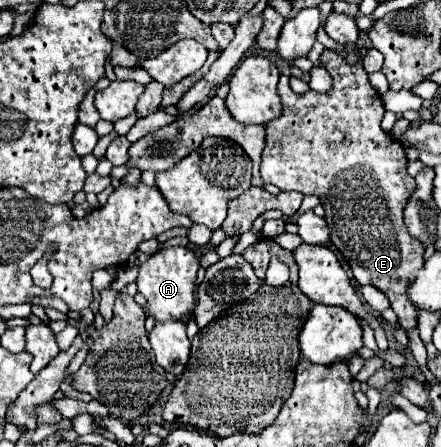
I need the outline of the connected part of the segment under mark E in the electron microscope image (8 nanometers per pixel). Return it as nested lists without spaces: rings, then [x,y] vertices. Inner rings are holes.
[[[324,50],[320,64],[332,76],[332,88],[326,94],[308,92],[294,94],[290,90],[290,76],[280,76],[278,94],[282,98],[284,112],[278,120],[272,120],[266,126],[266,148],[262,152],[260,174],[266,184],[274,184],[280,190],[296,190],[308,194],[308,190],[316,190],[326,210],[326,226],[330,230],[330,242],[342,252],[344,260],[352,270],[352,278],[356,284],[372,284],[382,290],[392,310],[398,316],[398,322],[404,330],[412,330],[418,324],[418,312],[410,302],[406,288],[416,276],[418,268],[424,264],[424,244],[408,234],[404,224],[404,208],[416,190],[416,182],[406,172],[406,152],[400,140],[386,134],[380,126],[384,118],[384,104],[380,94],[370,86],[368,74],[362,64],[348,66],[338,54],[332,50]]]

